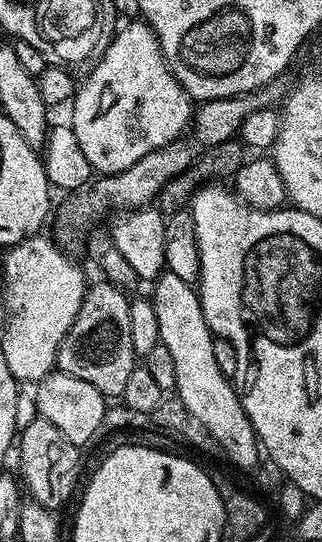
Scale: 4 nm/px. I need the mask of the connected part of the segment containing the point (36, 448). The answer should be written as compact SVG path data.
M34 417L23 431L21 428L17 451L22 458L22 479L30 490L29 498L42 507L58 509L74 491L74 478L78 475L79 448L72 441L68 441L68 437L64 437L64 433L60 433L60 429L52 425L52 421Z

